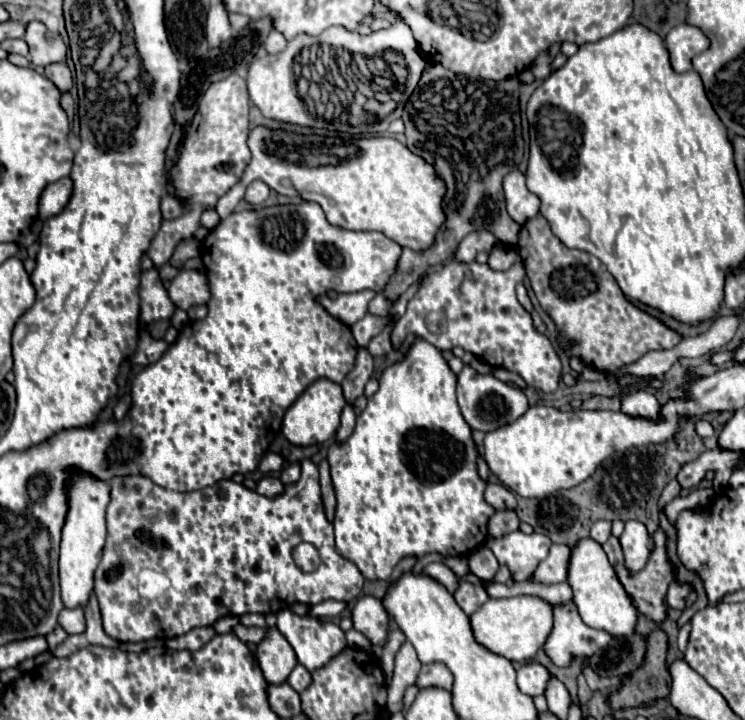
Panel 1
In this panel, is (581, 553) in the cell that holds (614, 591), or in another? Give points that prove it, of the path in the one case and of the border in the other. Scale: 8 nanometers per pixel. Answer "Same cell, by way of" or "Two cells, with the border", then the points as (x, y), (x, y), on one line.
Same cell, by way of (599, 569)

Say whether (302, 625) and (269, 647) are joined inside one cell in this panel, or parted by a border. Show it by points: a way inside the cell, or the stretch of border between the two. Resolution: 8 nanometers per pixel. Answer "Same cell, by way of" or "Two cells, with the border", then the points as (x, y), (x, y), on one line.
Two cells, with the border (276, 615), (275, 625), (286, 637), (290, 646), (294, 648), (299, 663)

